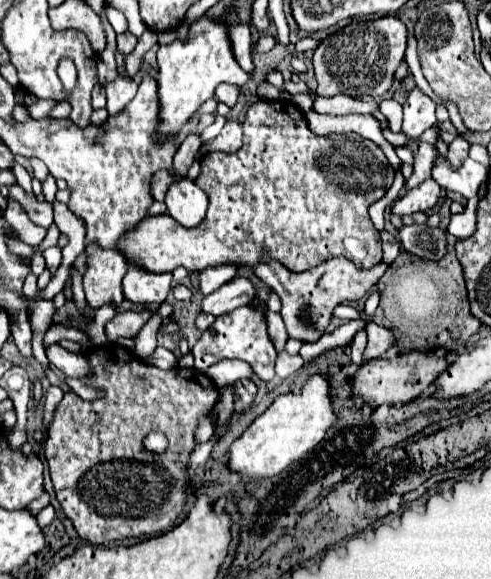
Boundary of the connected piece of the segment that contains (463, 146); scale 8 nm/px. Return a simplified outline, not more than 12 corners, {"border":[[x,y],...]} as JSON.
{"border":[[455,137],[449,145],[447,161],[457,169],[469,155],[469,141]]}

